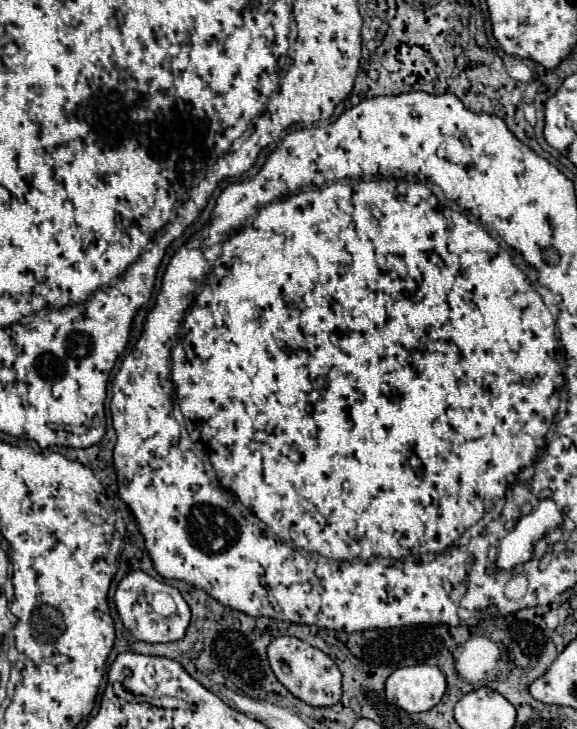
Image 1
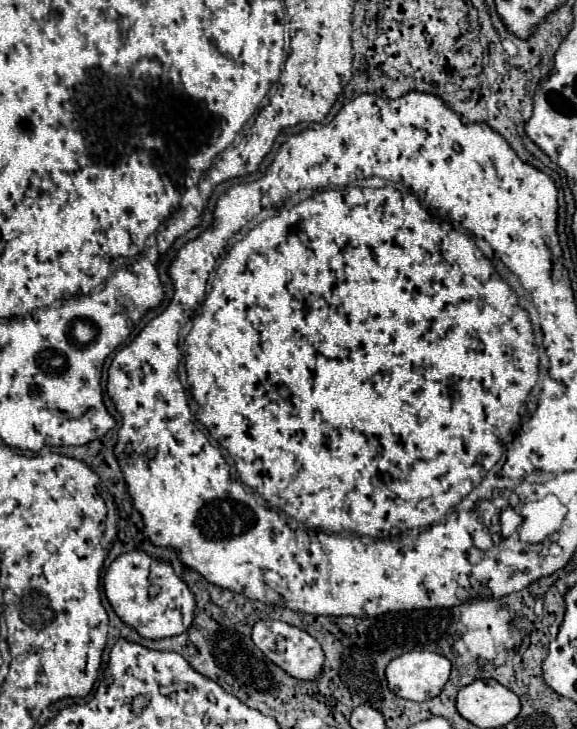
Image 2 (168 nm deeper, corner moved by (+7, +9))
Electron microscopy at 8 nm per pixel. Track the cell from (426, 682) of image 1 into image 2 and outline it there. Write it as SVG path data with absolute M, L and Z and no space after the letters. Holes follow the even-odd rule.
M410 651L386 667L388 689L410 701L428 701L436 697L450 677L450 661L430 651Z

